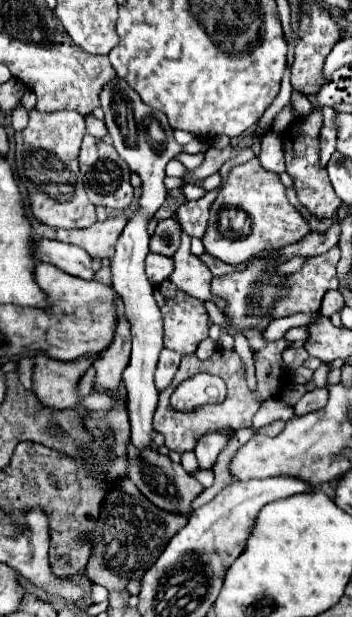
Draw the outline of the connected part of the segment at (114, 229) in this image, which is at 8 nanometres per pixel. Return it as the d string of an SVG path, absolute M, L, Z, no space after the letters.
M109 217L107 221L97 221L87 229L57 229L57 241L77 245L91 257L109 259L115 249L115 241L119 239L125 225L127 217Z

